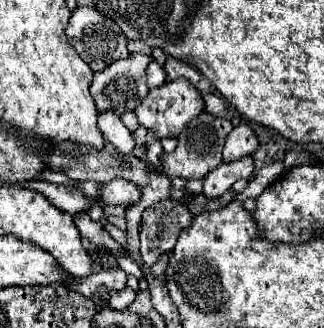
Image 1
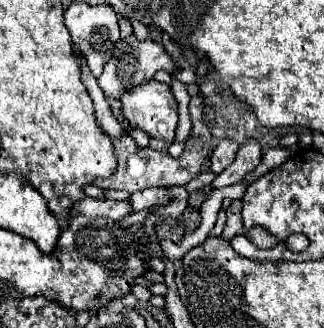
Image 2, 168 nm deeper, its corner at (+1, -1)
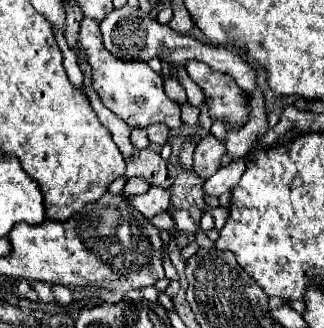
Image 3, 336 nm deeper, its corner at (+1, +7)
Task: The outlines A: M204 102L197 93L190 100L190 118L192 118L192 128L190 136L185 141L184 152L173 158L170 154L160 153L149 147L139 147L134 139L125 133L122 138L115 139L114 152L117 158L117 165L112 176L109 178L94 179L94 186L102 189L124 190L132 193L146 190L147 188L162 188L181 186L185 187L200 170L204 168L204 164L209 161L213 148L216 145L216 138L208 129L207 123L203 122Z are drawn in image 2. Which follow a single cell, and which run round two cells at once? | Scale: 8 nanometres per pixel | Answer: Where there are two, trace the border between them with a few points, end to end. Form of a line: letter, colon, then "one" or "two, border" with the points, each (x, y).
A: one

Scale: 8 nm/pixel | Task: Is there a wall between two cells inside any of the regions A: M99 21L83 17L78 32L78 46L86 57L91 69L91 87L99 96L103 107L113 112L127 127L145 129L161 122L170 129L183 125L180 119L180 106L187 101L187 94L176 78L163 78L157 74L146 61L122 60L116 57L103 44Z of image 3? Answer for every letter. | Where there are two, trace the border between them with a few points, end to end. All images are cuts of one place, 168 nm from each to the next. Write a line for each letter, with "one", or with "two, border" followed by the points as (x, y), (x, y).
A: two, border (163, 78), (163, 91), (179, 106)

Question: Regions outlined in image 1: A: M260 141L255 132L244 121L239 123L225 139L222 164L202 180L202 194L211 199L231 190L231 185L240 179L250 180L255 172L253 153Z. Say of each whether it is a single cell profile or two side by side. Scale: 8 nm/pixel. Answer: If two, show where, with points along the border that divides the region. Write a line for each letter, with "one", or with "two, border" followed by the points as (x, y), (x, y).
A: two, border (252, 156), (245, 154), (236, 160), (222, 163)

